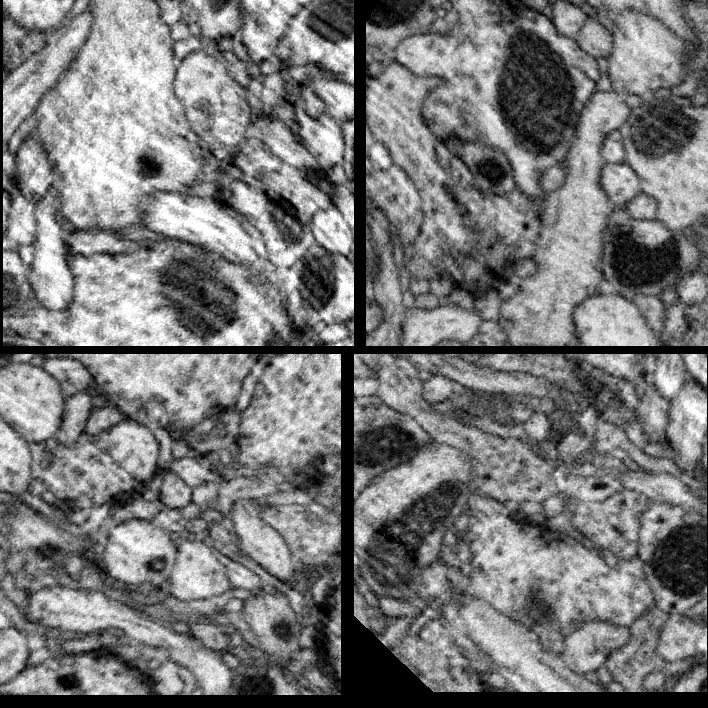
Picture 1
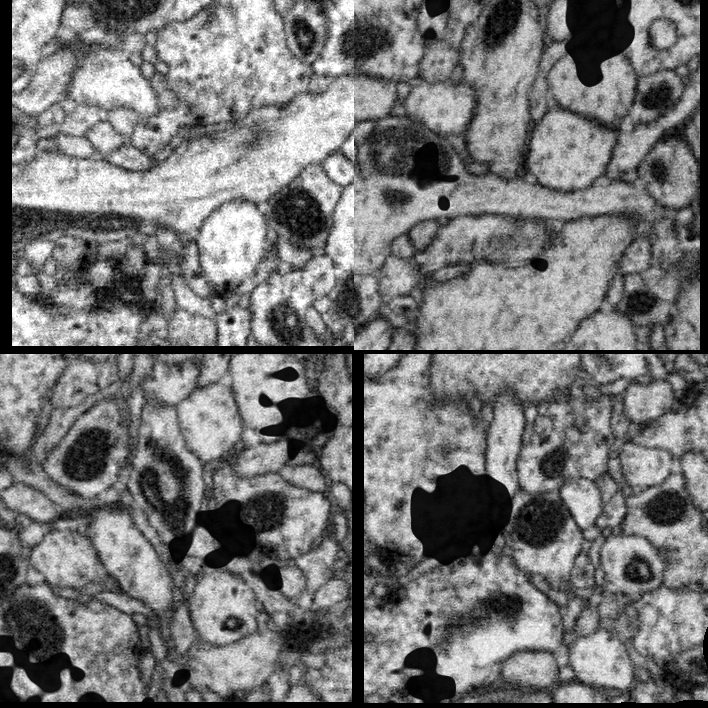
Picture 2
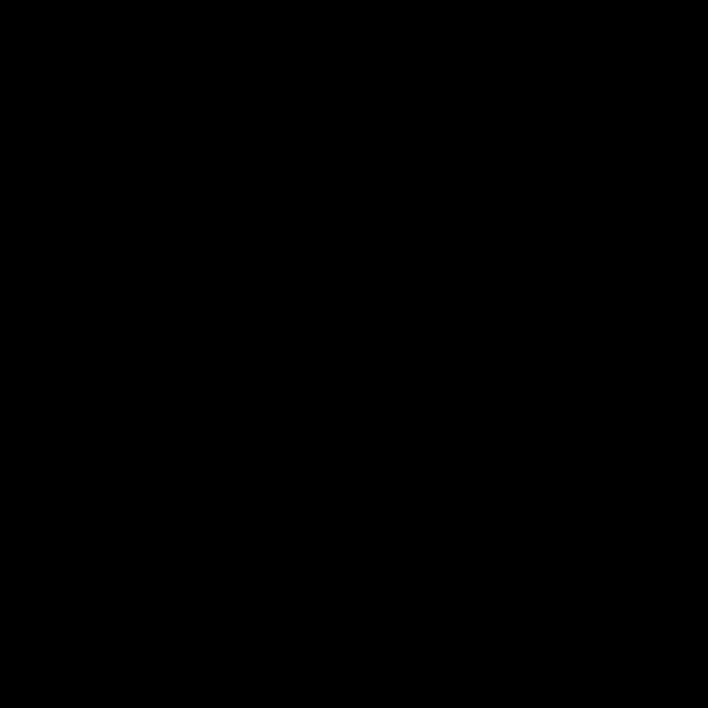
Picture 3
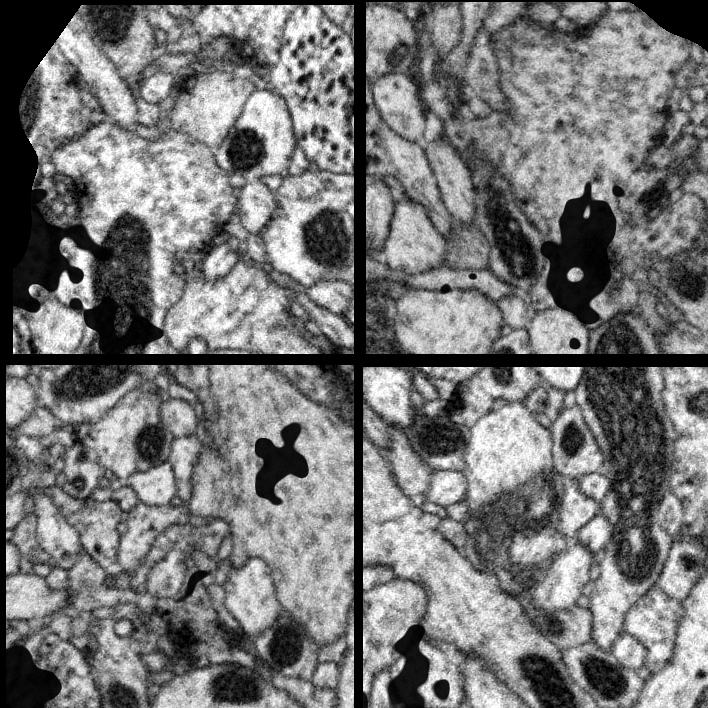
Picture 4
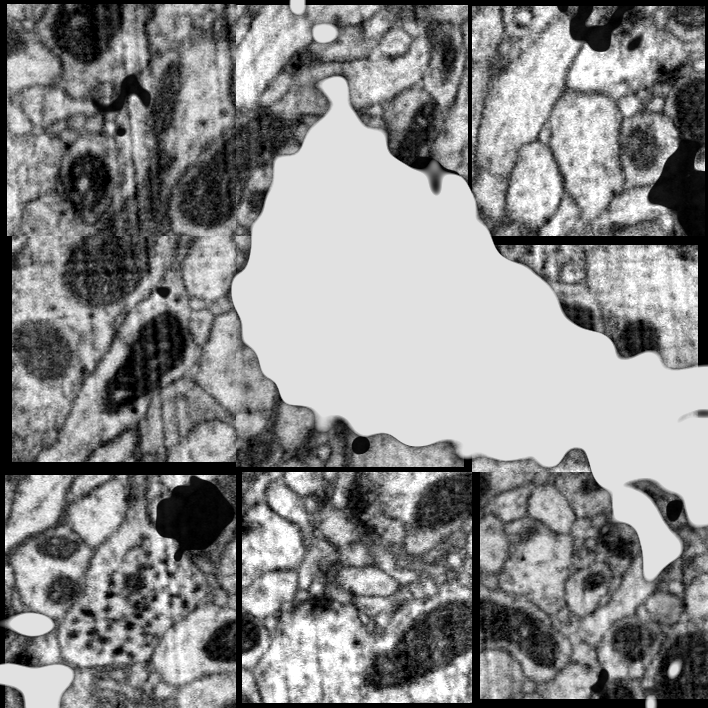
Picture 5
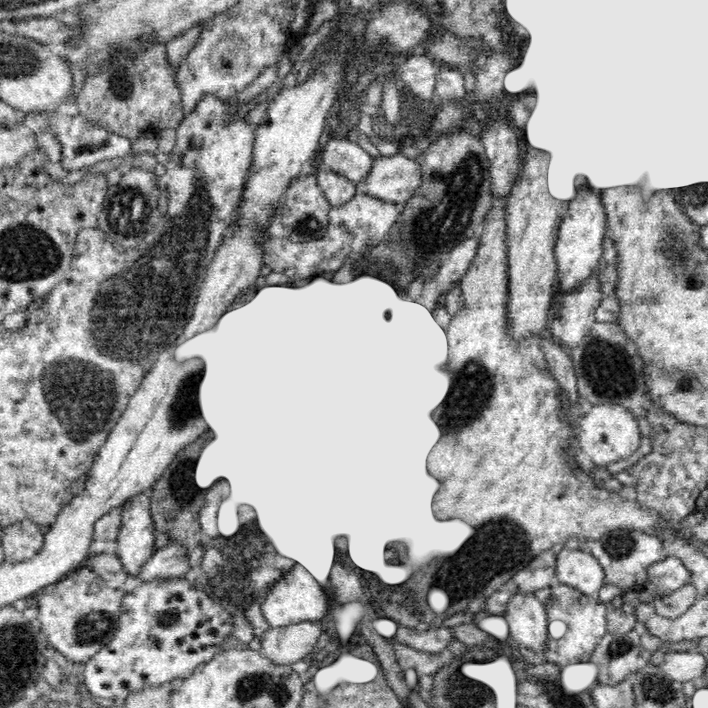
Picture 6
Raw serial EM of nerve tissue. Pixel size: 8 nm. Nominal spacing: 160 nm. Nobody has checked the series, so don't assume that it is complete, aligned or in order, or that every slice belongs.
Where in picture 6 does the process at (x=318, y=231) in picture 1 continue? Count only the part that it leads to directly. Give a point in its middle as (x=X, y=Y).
(x=577, y=568)

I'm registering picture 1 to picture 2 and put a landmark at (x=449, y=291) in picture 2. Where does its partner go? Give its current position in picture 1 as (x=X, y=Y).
(x=60, y=201)

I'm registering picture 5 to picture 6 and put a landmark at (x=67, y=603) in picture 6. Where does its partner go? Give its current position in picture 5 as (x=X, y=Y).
(x=28, y=570)

